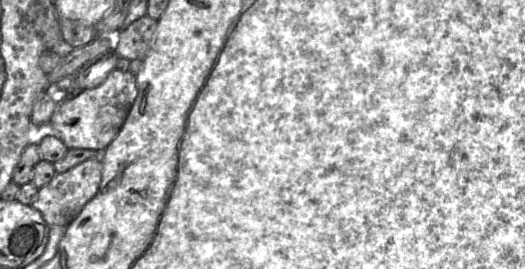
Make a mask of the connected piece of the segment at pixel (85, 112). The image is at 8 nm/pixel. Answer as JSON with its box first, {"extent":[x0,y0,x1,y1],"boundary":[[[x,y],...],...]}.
{"extent":[49,69,136,152],"boundary":[[[114,69],[101,84],[82,90],[78,94],[68,95],[60,101],[49,122],[55,131],[55,136],[60,138],[68,149],[88,149],[103,152],[122,127],[136,95],[136,76],[129,71]]]}

